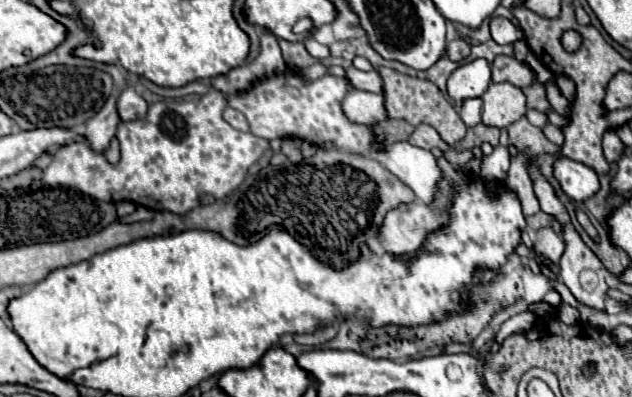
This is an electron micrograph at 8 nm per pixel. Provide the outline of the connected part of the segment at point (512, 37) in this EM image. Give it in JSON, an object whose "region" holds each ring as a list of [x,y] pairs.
{"region":[[[503,17],[491,19],[491,37],[499,45],[513,45],[513,43],[525,39],[523,31],[517,29],[509,19],[503,19]]]}

